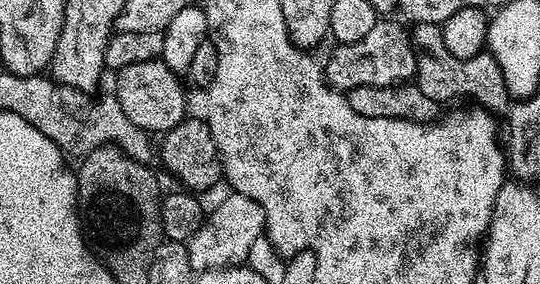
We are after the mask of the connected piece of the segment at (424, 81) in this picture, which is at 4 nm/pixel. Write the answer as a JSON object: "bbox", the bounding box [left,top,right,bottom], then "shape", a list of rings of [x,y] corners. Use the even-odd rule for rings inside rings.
{"bbox":[411,24,511,115],"shape":[[[414,24],[411,36],[413,47],[417,51],[415,84],[419,87],[419,91],[423,91],[423,95],[427,95],[427,99],[444,103],[453,101],[456,97],[470,97],[473,100],[470,102],[489,110],[494,115],[504,114],[508,110],[511,98],[507,91],[507,83],[503,83],[503,71],[488,51],[482,51],[466,61],[455,59],[455,55],[447,51],[447,43],[441,34],[440,24]]]}

